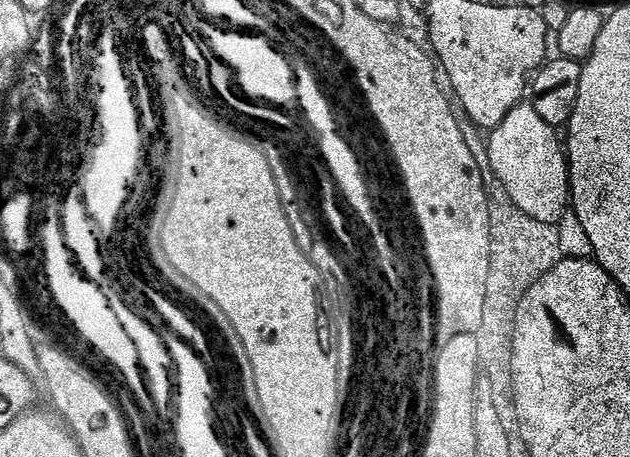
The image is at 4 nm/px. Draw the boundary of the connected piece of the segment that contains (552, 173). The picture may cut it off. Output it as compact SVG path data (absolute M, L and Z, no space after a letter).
M521 101L487 136L488 163L519 214L556 225L570 207L568 157L557 128L546 125L531 102Z

